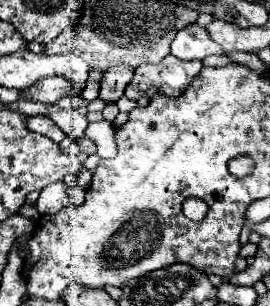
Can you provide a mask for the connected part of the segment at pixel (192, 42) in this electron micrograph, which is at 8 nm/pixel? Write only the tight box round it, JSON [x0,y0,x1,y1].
[172,24,222,60]

